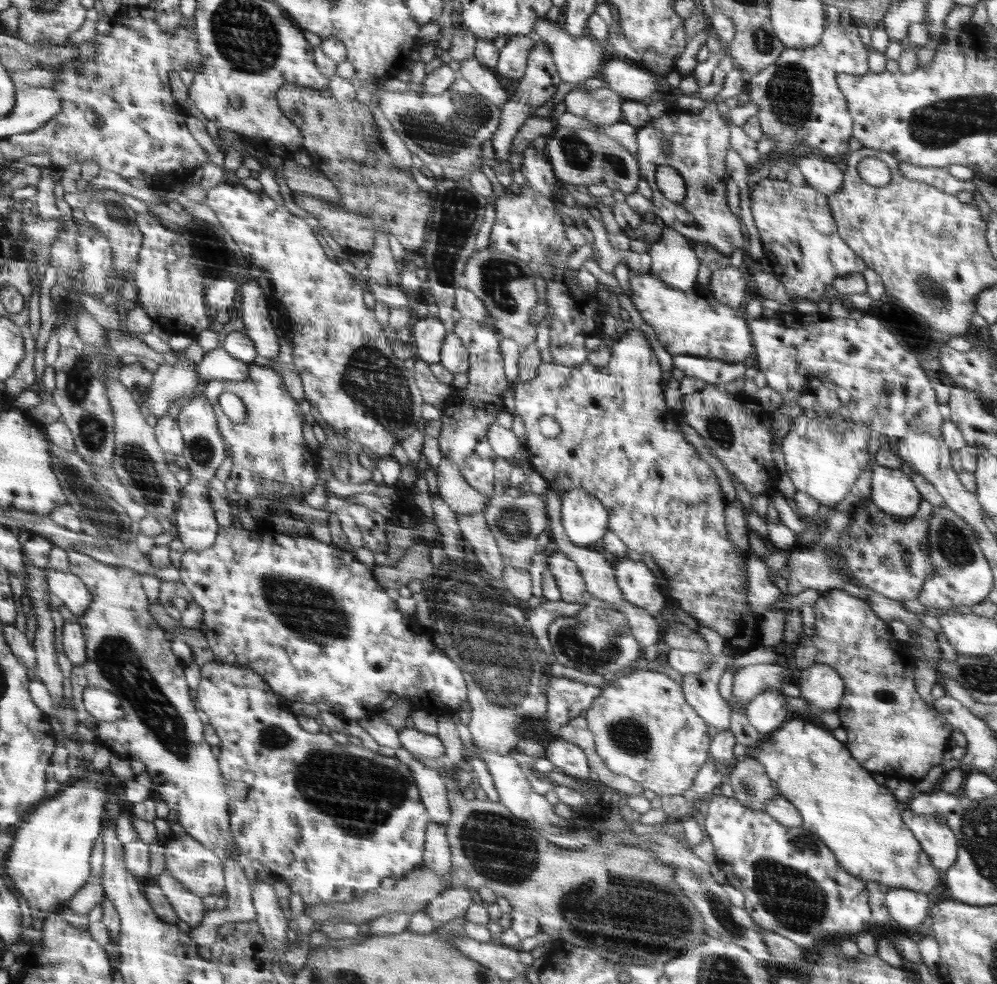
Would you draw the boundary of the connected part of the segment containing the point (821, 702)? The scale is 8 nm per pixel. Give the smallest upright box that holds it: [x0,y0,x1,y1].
[796,664,844,722]

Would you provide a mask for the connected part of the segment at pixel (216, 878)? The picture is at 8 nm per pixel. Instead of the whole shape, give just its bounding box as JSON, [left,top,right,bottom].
[159,832,226,897]

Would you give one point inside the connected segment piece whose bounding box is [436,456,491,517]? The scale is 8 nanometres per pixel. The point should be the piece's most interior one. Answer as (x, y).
(462, 499)

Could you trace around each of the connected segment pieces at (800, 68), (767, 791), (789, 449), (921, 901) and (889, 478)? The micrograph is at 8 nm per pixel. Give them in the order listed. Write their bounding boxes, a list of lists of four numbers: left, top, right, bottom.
[[748,24,869,160],[728,759,777,812],[782,416,870,508],[884,888,930,928],[872,465,922,518]]

